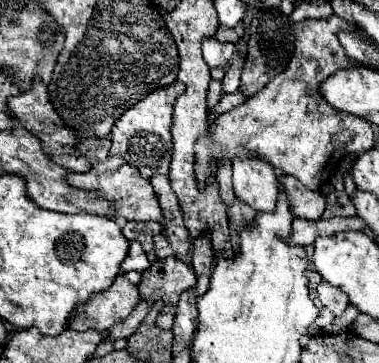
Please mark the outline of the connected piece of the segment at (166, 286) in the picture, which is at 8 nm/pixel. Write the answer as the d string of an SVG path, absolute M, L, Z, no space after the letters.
M168 256L164 260L152 262L150 270L142 272L138 292L140 298L148 304L156 300L164 302L164 308L156 318L156 326L162 330L170 330L180 294L194 286L196 286L196 274L192 266L184 264L176 256Z

